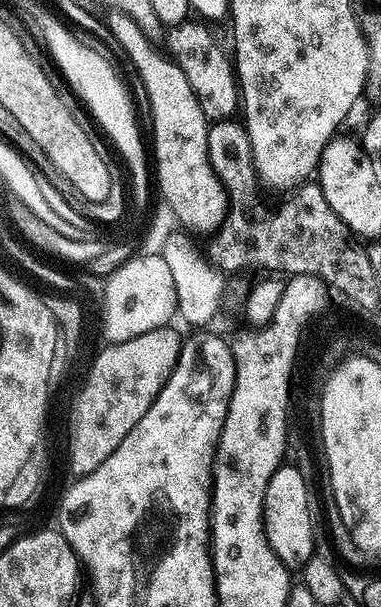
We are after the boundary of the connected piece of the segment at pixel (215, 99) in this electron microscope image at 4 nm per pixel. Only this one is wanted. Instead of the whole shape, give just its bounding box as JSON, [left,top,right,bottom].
[168,21,239,121]

